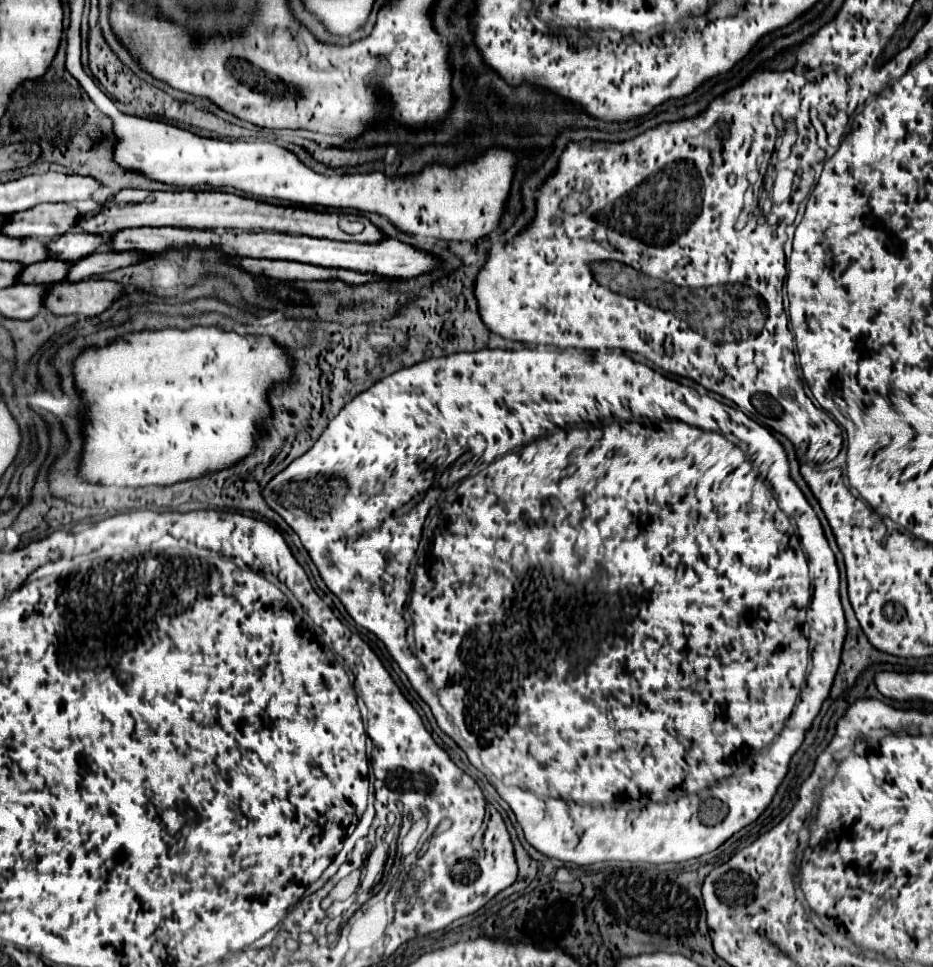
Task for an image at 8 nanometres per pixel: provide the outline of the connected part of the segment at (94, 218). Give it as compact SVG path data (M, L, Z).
M122 189L114 193L100 209L90 211L76 223L84 233L112 235L128 227L192 227L192 229L276 229L282 233L302 233L308 237L324 237L336 241L376 243L384 235L366 219L346 213L318 213L304 207L278 207L254 199L236 197L220 191L138 191Z

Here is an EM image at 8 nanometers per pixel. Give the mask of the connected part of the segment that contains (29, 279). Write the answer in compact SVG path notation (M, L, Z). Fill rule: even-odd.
M46 259L44 263L32 263L26 265L20 273L20 279L16 283L44 283L52 285L64 279L68 273L68 263L60 259Z

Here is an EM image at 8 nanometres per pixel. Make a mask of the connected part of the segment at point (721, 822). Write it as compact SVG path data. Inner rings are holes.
M531 347L531 348L524 348L524 349L520 349L520 351L504 351L504 349L482 349L482 351L472 351L472 353L452 353L452 355L446 355L446 357L438 357L438 359L426 359L426 361L420 361L420 363L416 363L416 365L412 365L412 367L406 367L406 369L400 369L400 371L396 371L396 373L392 373L392 375L388 375L388 377L384 377L384 379L382 379L382 381L378 381L378 383L376 383L376 385L372 385L372 387L370 387L370 389L368 389L368 391L364 391L364 393L360 393L360 395L358 395L358 397L354 397L354 399L352 399L352 401L350 401L350 403L348 403L348 405L346 405L346 407L344 407L344 409L342 409L342 411L340 411L340 413L338 413L338 415L336 415L336 417L334 417L334 419L332 419L332 421L330 421L330 423L328 423L328 427L326 427L326 431L324 431L324 433L322 433L322 437L320 437L320 439L318 439L318 441L316 441L316 443L314 443L314 445L312 445L312 449L310 449L310 451L306 451L306 453L304 453L304 455L302 455L302 457L298 457L298 459L296 459L296 461L292 461L292 463L290 463L290 465L288 465L288 467L286 467L286 469L284 469L284 471L280 471L280 473L278 473L278 475L276 475L276 477L274 477L274 479L272 479L272 481L270 481L270 483L268 483L268 485L266 485L266 489L264 489L264 499L266 499L266 501L268 501L268 505L270 505L270 507L272 507L272 509L274 509L274 511L276 511L276 513L278 513L278 515L280 515L280 517L284 517L284 521L286 521L286 523L288 523L288 525L290 525L290 527L292 527L292 529L294 529L294 531L296 531L296 535L298 535L298 537L300 537L300 541L302 541L302 545L304 545L304 547L306 547L306 551L308 551L308 555L310 555L310 557L312 557L312 561L314 561L314 565L316 565L316 569L318 569L318 573L320 573L320 577L322 577L322 581L324 581L324 583L326 583L326 587L328 587L328 589L330 589L330 591L332 591L332 593L334 593L334 595L336 595L336 597L338 597L338 599L340 599L340 601L342 601L342 605L344 605L344 607L346 607L346 611L348 611L348 615L350 615L350 617L352 617L352 619L354 619L354 621L356 621L356 623L358 623L358 625L360 625L360 627L364 627L364 629L368 629L368 631L372 631L372 633L374 633L374 635L376 635L376 637L378 637L378 639L380 639L380 641L382 641L382 643L384 643L384 645L386 645L386 649L388 649L388 653L390 653L390 655L392 655L392 657L394 657L394 659L396 659L396 662L397 662L397 664L398 664L398 665L399 665L399 667L400 667L400 669L402 669L402 671L404 671L404 673L406 673L406 677L408 677L408 679L410 679L410 683L412 683L412 687L414 687L414 689L416 689L416 693L418 693L418 695L420 695L420 697L422 697L422 701L424 701L424 703L426 703L426 705L428 705L428 707L430 707L430 709L432 709L432 715L434 715L434 717L436 717L436 723L438 723L438 727L440 727L440 729L442 729L442 731L444 731L444 733L446 733L446 735L448 735L448 737L452 737L452 739L454 739L454 741L456 741L456 745L458 745L458 747L462 747L462 751L464 751L464 753L466 753L466 755L468 755L468 761L470 761L470 763L472 763L472 765L474 765L474 767L476 767L476 769L478 769L478 770L480 770L480 771L483 771L483 774L484 774L484 775L485 775L485 776L486 776L486 778L487 778L487 779L488 779L488 781L489 781L489 782L490 782L490 784L491 784L491 785L492 785L492 786L493 786L493 787L494 787L494 788L495 788L495 789L496 789L496 791L498 791L498 795L500 795L500 797L502 797L502 799L504 799L504 801L506 801L506 803L508 803L508 805L510 805L510 809L512 809L512 813L514 813L514 815L516 815L516 821L518 821L518 823L520 823L520 827L522 827L522 831L524 831L524 837L526 837L526 841L528 841L528 843L530 843L530 845L532 845L532 847L534 847L534 849L536 849L536 851L540 851L540 853L542 853L542 855L548 855L548 857L554 857L554 859L560 859L560 861L564 861L564 863L574 863L574 865L592 865L592 863L602 863L602 861L644 861L644 863L682 863L682 861L688 861L688 859L698 859L698 857L702 857L702 855L706 855L706 853L710 853L710 851L714 851L714 849L718 849L718 847L720 847L720 845L722 845L722 843L724 843L724 841L726 841L726 839L730 839L730 837L732 837L732 835L734 835L734 833L738 833L738 831L740 831L740 829L744 829L744 827L746 827L746 825L750 825L750 823L754 823L754 821L756 821L756 819L758 819L758 817L760 817L760 815L762 815L762 813L764 813L764 809L766 809L766 807L768 807L768 805L770 805L770 801L772 801L772 797L774 797L774 795L776 795L776 789L778 789L778 785L780 785L780 783L782 783L782 779L784 779L784 777L786 777L786 773L788 773L788 769L790 769L790 759L792 759L792 755L794 755L794 753L796 753L796 751L798 751L798 749L800 749L800 745L802 745L802 743L804 743L804 737L806 737L806 733L808 733L808 731L810 731L810 729L812 729L812 723L814 723L814 719L816 719L816 717L818 717L818 713L820 713L820 709L822 709L822 703L824 703L824 701L826 701L826 699L828 699L828 695L830 695L830 687L832 687L832 683L834 683L834 677L836 677L836 671L838 671L838 665L840 665L840 657L842 657L842 645L844 645L844 639L846 639L846 631L848 631L848 629L846 629L846 617L844 617L844 609L842 609L842 603L840 603L840 573L838 573L838 567L836 567L836 557L834 557L834 553L832 553L832 549L830 549L830 545L828 545L828 541L826 541L826 535L824 535L824 529L822 529L822 525L820 525L820 521L818 521L818 517L816 517L816 513L814 513L814 509L812 509L812 507L810 507L810 505L808 505L808 501L806 501L806 497L804 497L804 495L802 495L802 491L800 491L800 489L798 489L798 485L796 485L796 483L794 483L794 481L790 481L790 473L788 473L788 461L786 461L786 451L784 451L784 447L782 447L782 445L780 445L780 441L778 441L778 439L776 439L776 437L772 437L772 433L770 433L770 431L768 431L768 429L766 429L766 427L762 427L762 425L758 425L758 423L756 423L756 421L752 421L752 419L750 419L750 417L746 417L746 415L744 415L744 413L742 413L742 411L740 411L740 409L734 409L734 407L730 407L730 405L724 405L724 403L720 403L720 401L716 401L716 399L714 399L714 397L708 397L708 395L700 395L700 393L698 393L698 391L696 391L696 389L692 389L692 387L688 387L688 385L682 385L682 383L678 383L678 381L674 381L674 379L668 379L668 377L664 377L664 375L660 375L660 373L658 373L658 371L654 371L654 369L650 369L650 367L646 367L646 365L644 365L644 363L636 363L636 361L632 361L632 359L630 359L630 357L626 357L626 355L616 355L616 353L594 353L594 355L592 355L592 353L580 353L580 351L574 351L574 349L558 349L558 347L554 347L554 348L553 348L553 349L552 349L552 347L550 347L550 348L549 348L549 347L548 347L548 348L547 348L547 349L546 349L546 348L542 348L542 347L536 347L536 348L532 348L532 347ZM406 599L408 599L408 615L410 615L410 619L412 619L412 627L414 627L414 647L416 647L416 657L420 657L420 661L422 661L422 665L424 665L424 667L420 667L420 661L416 661L416 657L414 657L414 655L412 655L412 649L410 649L410 645L408 645L408 641L406 641L406 629L408 629L408 621L406 621L406 619L404 619L404 603L406 603Z

